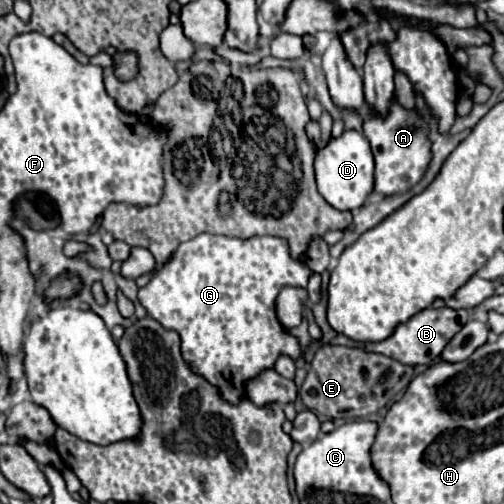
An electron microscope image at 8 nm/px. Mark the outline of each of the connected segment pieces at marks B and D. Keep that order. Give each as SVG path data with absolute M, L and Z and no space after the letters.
M425 308L417 312L409 322L399 324L395 334L387 340L377 343L368 343L365 352L385 354L401 364L425 364L431 366L439 356L441 350L449 344L449 340L467 324L467 310L451 310L451 308Z
M355 130L343 132L341 138L337 140L331 138L331 142L325 148L317 150L317 158L315 158L317 188L321 196L337 210L361 208L373 192L373 174L375 174L373 152L367 138L361 132Z

